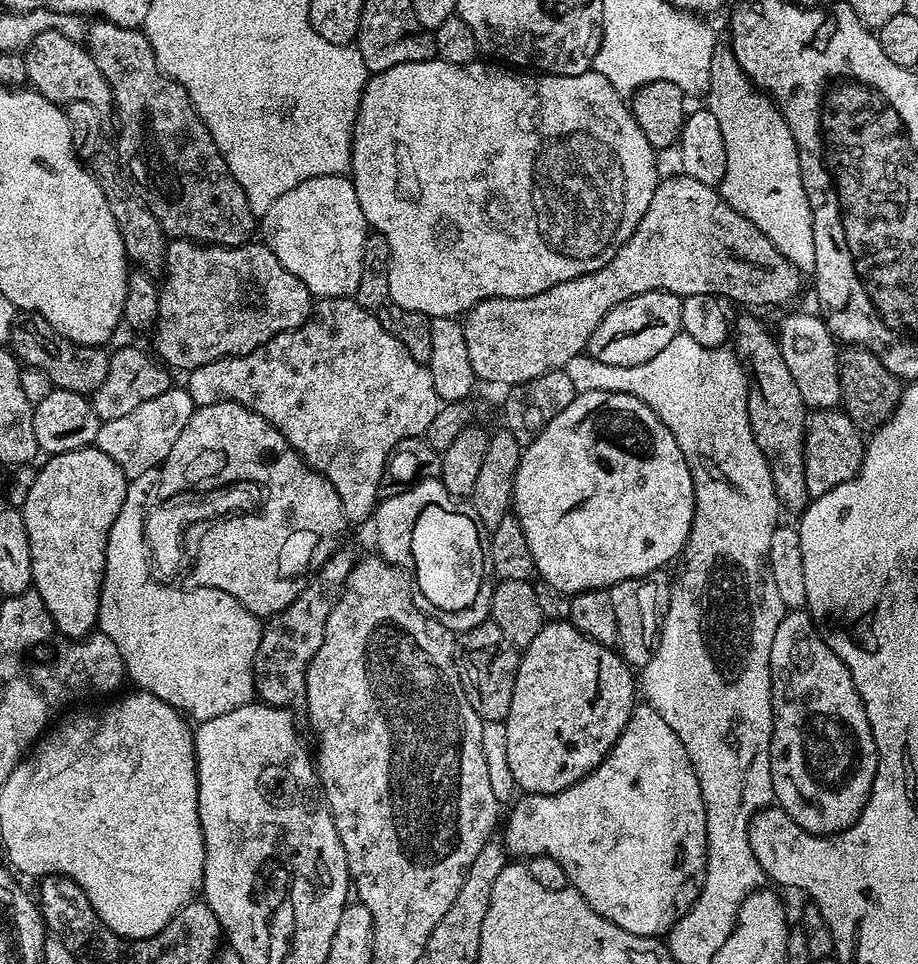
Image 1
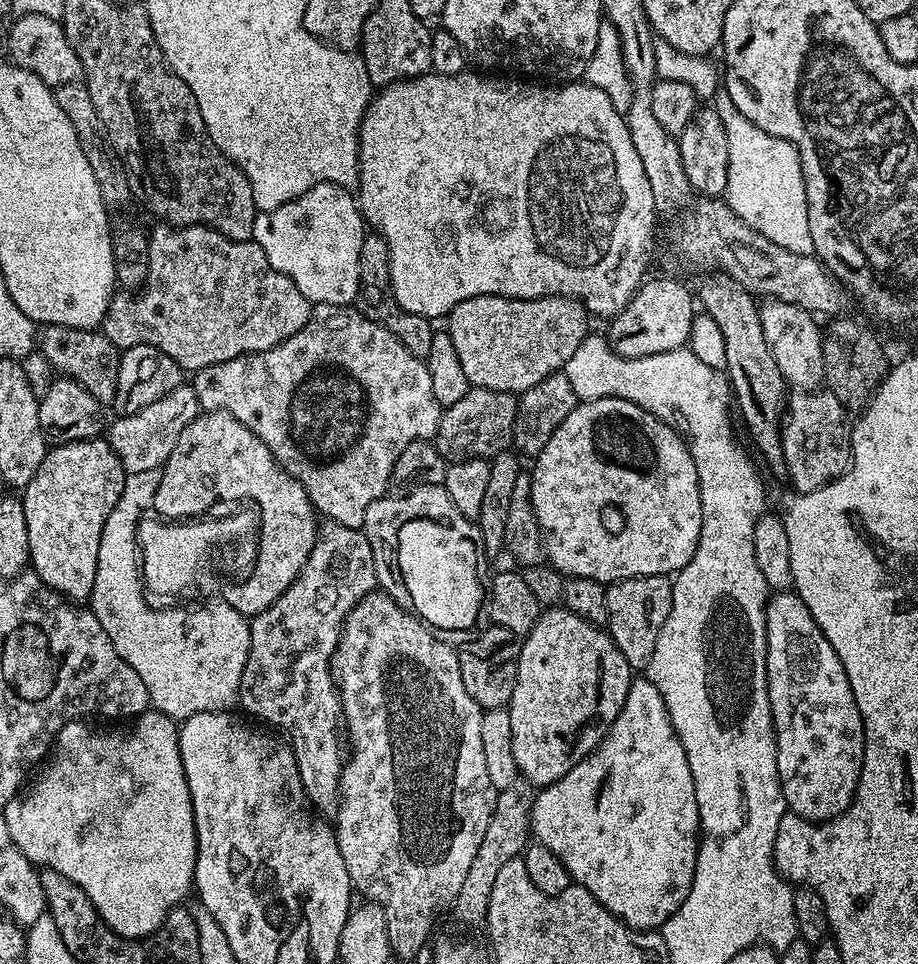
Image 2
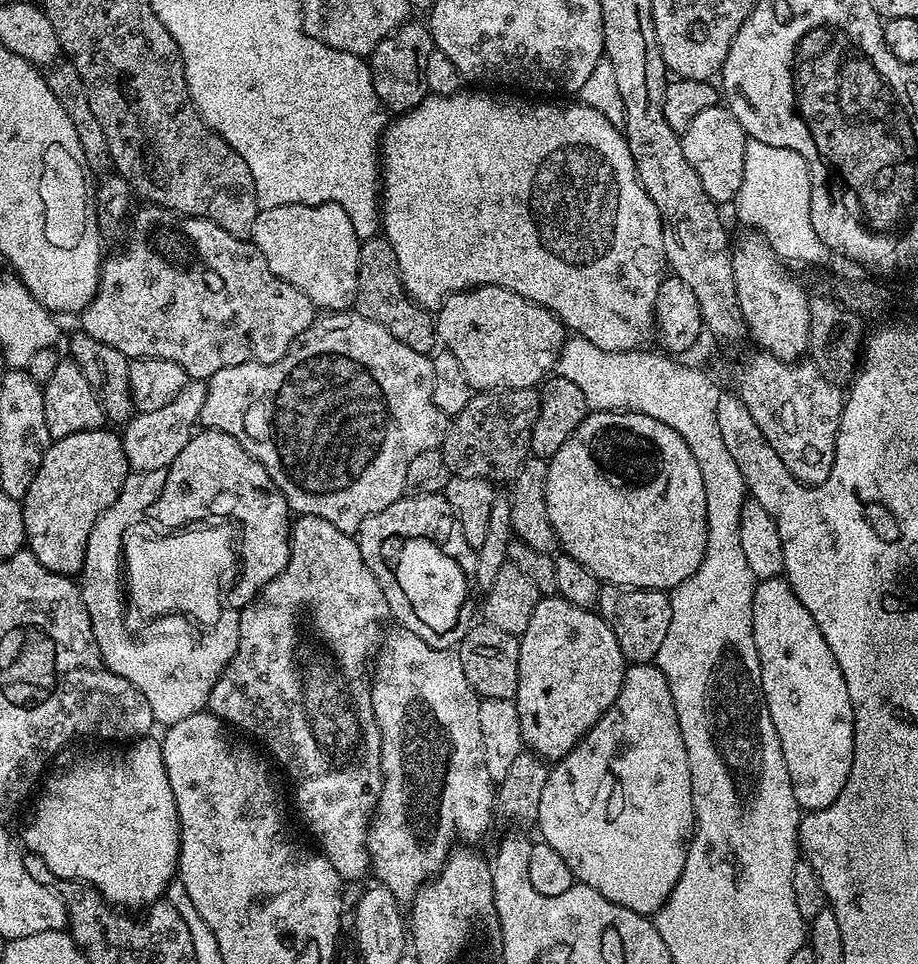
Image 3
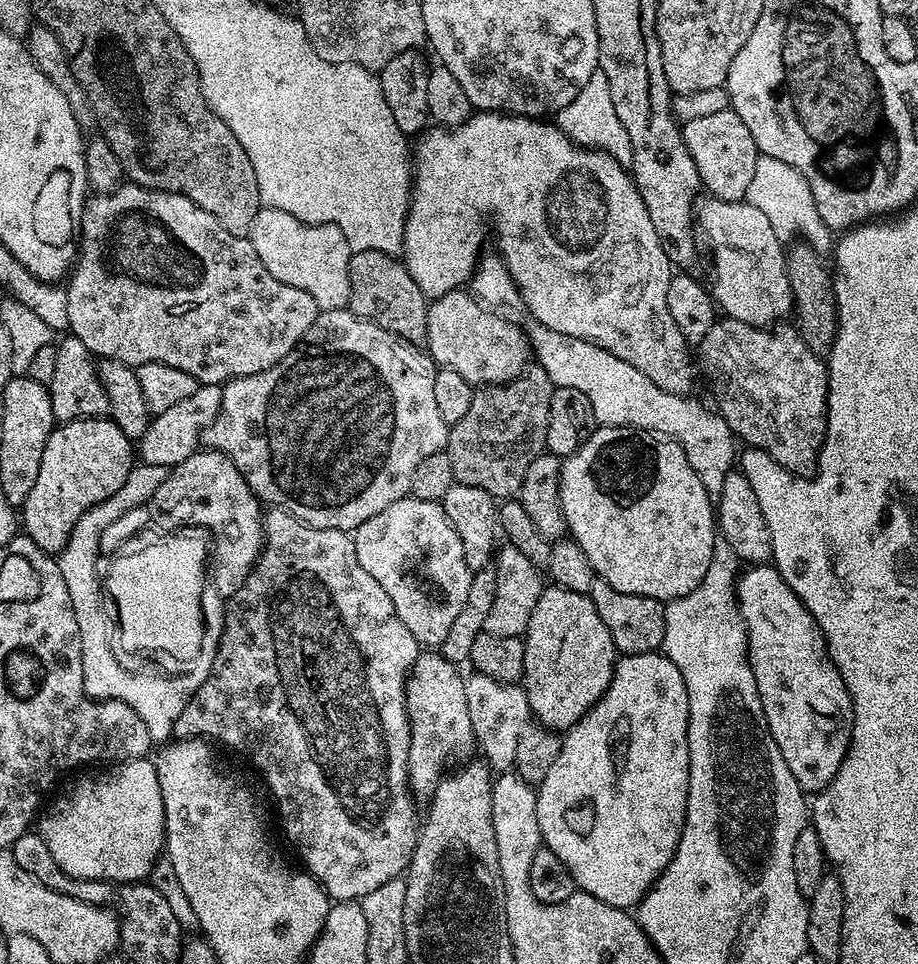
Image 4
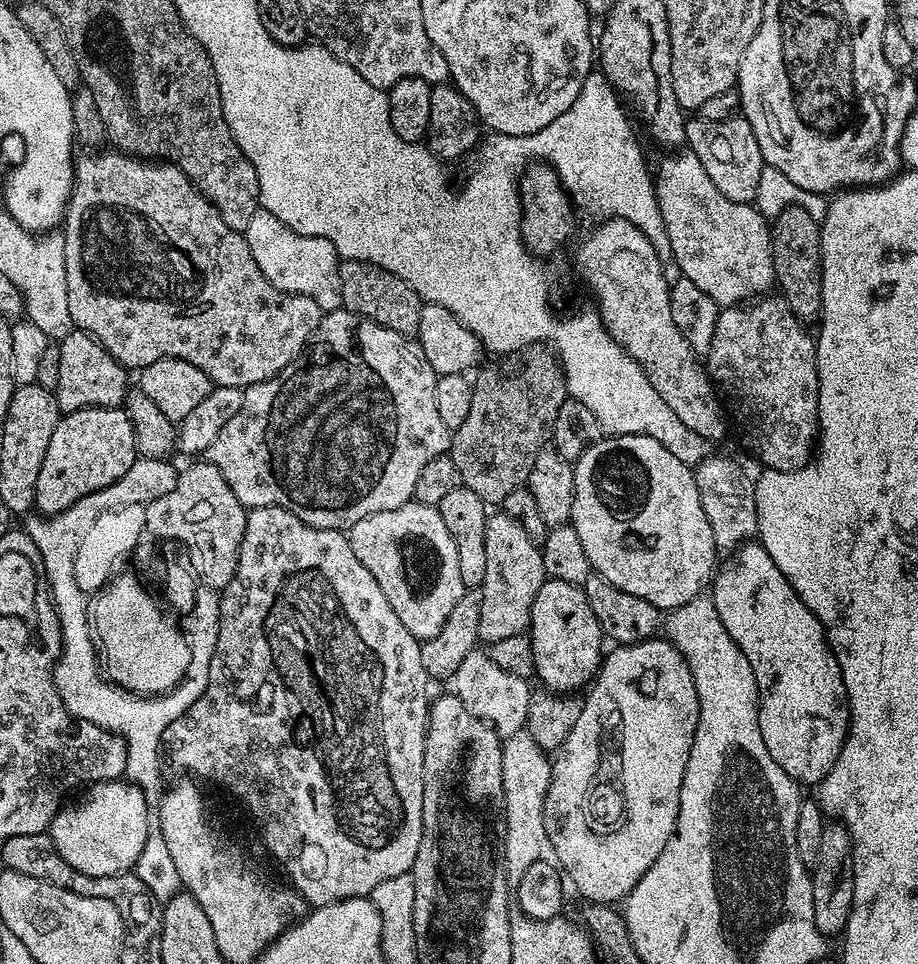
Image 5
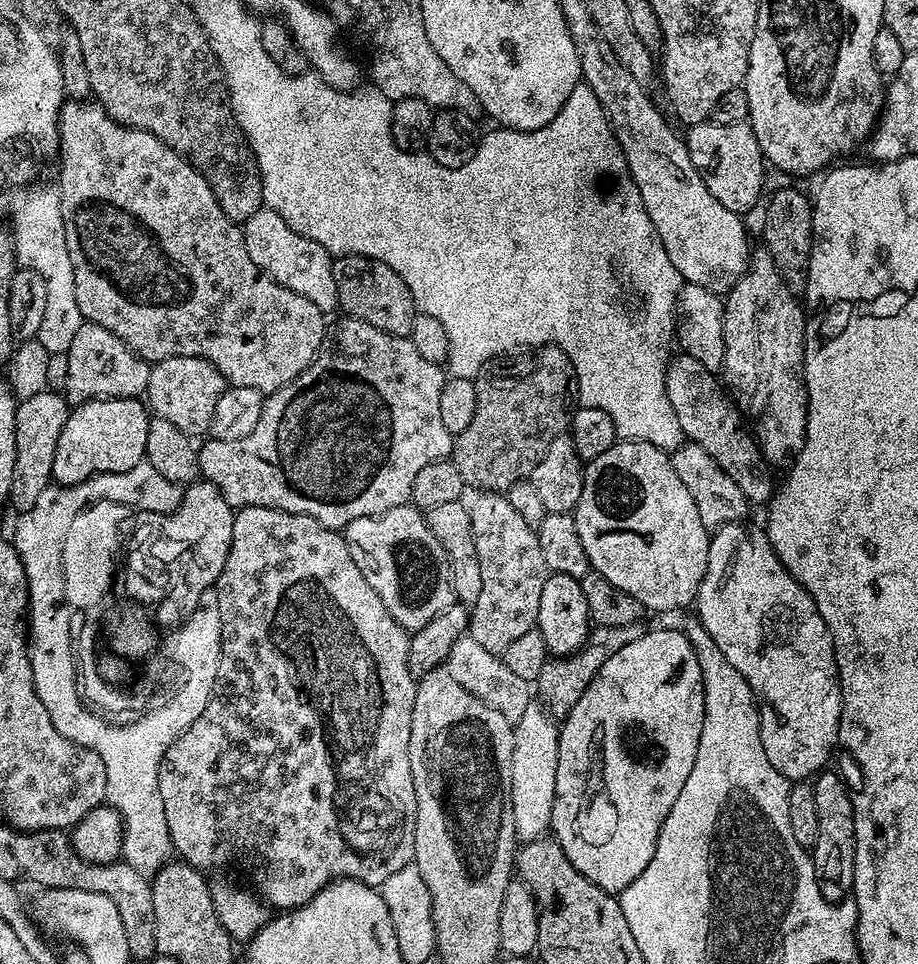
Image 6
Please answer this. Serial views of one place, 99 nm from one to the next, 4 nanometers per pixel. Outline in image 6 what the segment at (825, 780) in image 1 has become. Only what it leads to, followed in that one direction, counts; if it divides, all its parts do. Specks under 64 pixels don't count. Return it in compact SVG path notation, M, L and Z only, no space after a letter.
M748 523L727 524L711 533L706 574L702 578L702 586L694 601L694 609L696 608L697 612L695 615L698 617L700 625L706 630L706 634L710 634L710 638L714 638L714 646L718 646L718 650L722 650L722 654L726 654L726 662L730 662L734 666L734 670L738 670L738 674L742 674L742 678L746 678L746 682L758 697L762 750L766 750L766 758L770 758L770 766L774 766L774 770L778 770L778 774L785 776L789 782L808 782L829 767L828 759L831 758L832 751L834 756L838 748L842 694L840 693L840 673L836 671L834 642L830 638L830 630L826 626L826 622L822 622L822 614L818 614L818 606L814 606L814 598L810 598L808 591L785 573L782 562L772 552L767 531L763 527L755 528L754 525Z

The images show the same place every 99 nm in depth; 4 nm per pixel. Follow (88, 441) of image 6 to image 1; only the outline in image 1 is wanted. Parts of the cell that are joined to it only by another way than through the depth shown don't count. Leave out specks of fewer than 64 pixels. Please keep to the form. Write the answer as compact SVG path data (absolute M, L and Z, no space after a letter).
M95 446L49 455L45 460L48 461L39 466L22 507L26 534L30 534L32 582L34 591L40 595L50 618L56 623L56 629L63 636L83 638L97 627L102 578L106 570L106 542L110 526L114 526L114 518L118 518L118 510L122 510L129 477L114 458Z

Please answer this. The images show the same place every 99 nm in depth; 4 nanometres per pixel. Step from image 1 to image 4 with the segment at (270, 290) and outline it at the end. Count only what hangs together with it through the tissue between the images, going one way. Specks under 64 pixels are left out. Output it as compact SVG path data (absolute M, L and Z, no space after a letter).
M125 182L112 192L102 192L93 195L85 203L84 218L80 223L80 251L76 263L66 280L66 314L68 315L67 331L77 336L86 350L103 360L117 359L118 362L131 366L146 362L162 362L166 366L174 366L178 370L186 370L196 379L197 385L219 384L221 386L234 378L242 378L246 374L258 374L262 370L270 370L290 350L294 350L300 339L314 326L318 309L314 298L306 294L306 290L298 290L298 286L286 286L286 282L278 282L266 266L262 266L262 258L258 258L258 250L247 238L230 234L214 214L206 214L202 206L190 202L177 192L163 192L153 188L143 188L140 184Z

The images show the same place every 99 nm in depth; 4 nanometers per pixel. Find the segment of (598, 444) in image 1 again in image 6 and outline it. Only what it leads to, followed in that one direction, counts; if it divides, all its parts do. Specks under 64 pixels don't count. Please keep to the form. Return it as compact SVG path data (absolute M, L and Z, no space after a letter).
M620 440L606 454L598 454L598 458L587 461L584 466L584 485L582 486L582 498L574 510L578 534L582 537L582 546L588 555L588 563L606 582L618 586L618 590L626 590L630 598L638 598L638 602L649 613L672 612L675 608L684 608L693 603L702 586L702 578L706 574L706 562L708 561L708 545L710 543L710 530L702 526L702 517L698 514L698 506L694 506L694 498L690 498L690 490L682 483L682 478L672 465L671 455L665 449L658 446L650 446L641 440Z

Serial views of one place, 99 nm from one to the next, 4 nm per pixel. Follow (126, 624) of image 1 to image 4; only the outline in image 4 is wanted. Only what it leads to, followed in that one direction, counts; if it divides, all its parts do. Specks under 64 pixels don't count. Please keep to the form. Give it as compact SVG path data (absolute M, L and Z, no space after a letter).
M143 462L137 463L130 470L126 482L122 487L110 494L106 502L98 502L74 526L66 546L60 553L60 569L62 578L66 578L66 590L70 590L70 602L74 606L74 614L78 618L78 634L82 646L82 674L84 675L84 689L94 700L121 700L126 702L140 715L142 722L146 722L146 730L150 730L153 741L164 742L172 736L172 727L182 714L180 692L188 688L188 680L168 678L163 680L160 676L135 676L128 668L120 665L116 652L112 649L114 644L114 620L106 607L106 596L102 591L102 568L99 568L102 551L100 539L108 526L126 514L132 507L147 505L148 499L166 482L169 474L166 466L150 466Z

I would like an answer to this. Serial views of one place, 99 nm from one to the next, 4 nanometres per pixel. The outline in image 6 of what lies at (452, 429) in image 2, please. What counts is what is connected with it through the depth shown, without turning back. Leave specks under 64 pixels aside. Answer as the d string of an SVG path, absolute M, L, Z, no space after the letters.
M532 346L527 350L517 351L515 354L505 354L499 358L493 358L476 373L474 383L476 385L476 393L478 394L478 402L474 406L474 419L470 421L470 426L466 426L466 430L455 433L452 442L451 459L458 466L458 474L462 474L465 485L469 489L477 488L477 493L495 492L497 494L507 493L508 488L514 486L519 480L527 480L532 475L534 466L538 466L538 462L542 462L542 454L546 454L546 450L550 450L550 442L554 442L554 438L565 435L566 429L570 424L570 407L568 403L574 400L574 381L576 379L576 371L572 369L570 358L561 348L555 346Z

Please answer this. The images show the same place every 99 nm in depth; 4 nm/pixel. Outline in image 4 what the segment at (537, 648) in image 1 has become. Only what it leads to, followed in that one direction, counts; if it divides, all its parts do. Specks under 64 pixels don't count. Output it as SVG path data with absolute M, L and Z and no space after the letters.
M555 586L545 587L543 594L538 598L538 606L534 606L534 614L530 614L530 626L522 639L524 641L522 687L530 702L533 717L551 730L573 728L599 702L602 694L610 686L618 659L614 638L610 638L610 630L606 630L602 618L598 618L598 610L594 610L591 595Z

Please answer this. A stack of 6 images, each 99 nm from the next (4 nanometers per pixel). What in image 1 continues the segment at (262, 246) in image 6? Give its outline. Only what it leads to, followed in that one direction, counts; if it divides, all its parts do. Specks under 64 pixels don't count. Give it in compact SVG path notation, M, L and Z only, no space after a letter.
M347 175L310 178L294 186L294 190L286 190L286 194L279 196L274 206L259 217L258 232L264 235L261 236L262 242L272 251L274 258L278 258L290 274L297 276L312 291L313 297L355 297L364 269L364 242L370 235L370 229L364 221L362 206L358 206L356 187Z

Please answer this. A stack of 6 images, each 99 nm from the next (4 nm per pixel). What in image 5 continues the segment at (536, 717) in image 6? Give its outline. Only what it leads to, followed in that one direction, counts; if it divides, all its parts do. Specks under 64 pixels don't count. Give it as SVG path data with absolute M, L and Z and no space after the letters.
M526 730L503 741L502 794L504 795L504 866L509 885L515 886L526 874L526 869L542 859L548 844L544 803L552 777L552 760L549 753Z

